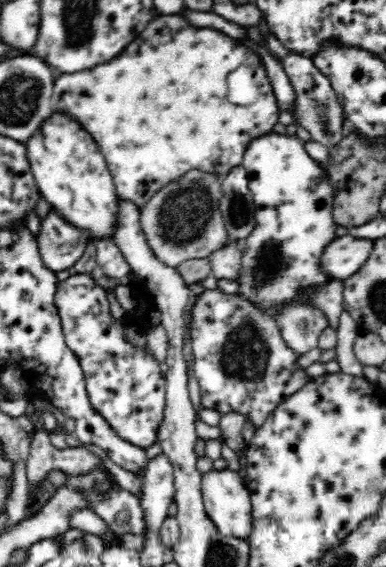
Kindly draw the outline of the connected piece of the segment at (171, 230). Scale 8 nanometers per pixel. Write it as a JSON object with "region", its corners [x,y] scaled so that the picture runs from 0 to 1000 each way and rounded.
{"region":[[[487,305],[472,319],[427,326],[404,344],[394,344],[378,362],[363,365],[365,404],[415,462],[448,473],[482,459],[534,455],[591,423],[611,423],[585,413],[565,369],[573,316],[534,305]]]}

